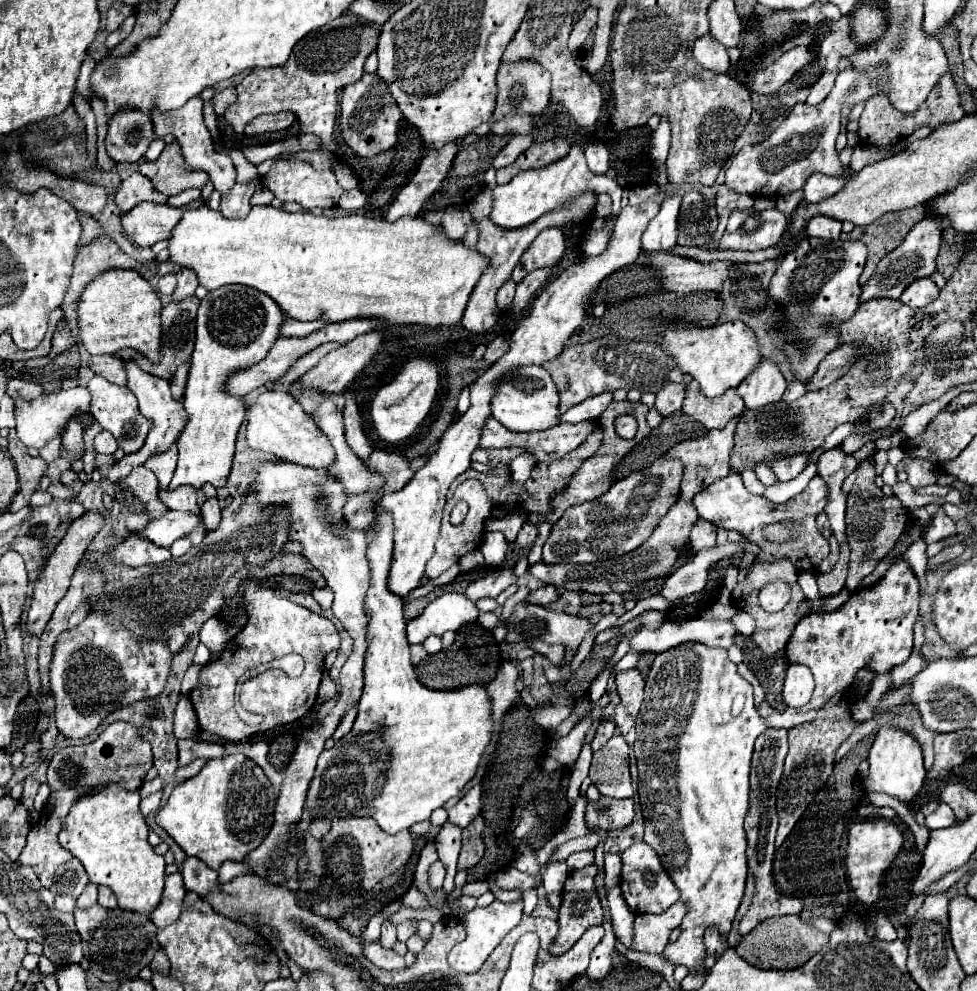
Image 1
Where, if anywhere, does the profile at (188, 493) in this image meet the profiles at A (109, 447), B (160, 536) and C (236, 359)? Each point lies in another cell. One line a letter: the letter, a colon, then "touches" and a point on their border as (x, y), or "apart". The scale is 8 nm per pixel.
A: apart
B: touches (185, 511)
C: touches (182, 485)

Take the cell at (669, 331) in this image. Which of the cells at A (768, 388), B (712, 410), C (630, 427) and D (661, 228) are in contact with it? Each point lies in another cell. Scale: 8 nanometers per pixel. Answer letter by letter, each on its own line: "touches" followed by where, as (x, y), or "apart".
A: touches (750, 373)
B: touches (709, 396)
C: apart
D: apart

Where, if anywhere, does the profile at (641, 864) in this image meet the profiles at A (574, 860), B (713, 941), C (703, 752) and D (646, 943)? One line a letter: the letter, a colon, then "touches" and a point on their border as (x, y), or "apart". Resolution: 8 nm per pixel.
A: apart
B: apart
C: touches (663, 868)
D: touches (656, 913)

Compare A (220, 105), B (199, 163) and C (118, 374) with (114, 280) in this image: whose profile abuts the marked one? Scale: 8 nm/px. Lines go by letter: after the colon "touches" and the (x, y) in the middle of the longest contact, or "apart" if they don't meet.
A: apart
B: apart
C: touches (102, 354)

